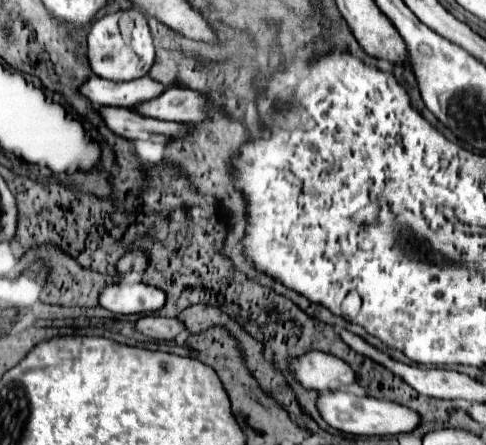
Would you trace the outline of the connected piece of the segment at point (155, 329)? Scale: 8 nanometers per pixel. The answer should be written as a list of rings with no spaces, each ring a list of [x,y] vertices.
[[[141,317],[135,323],[135,329],[151,339],[175,339],[179,333],[185,331],[185,327],[179,323],[179,319],[167,319],[167,317]]]

